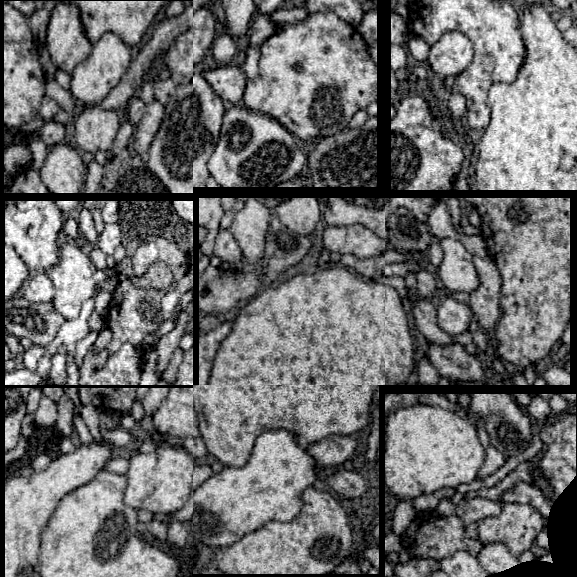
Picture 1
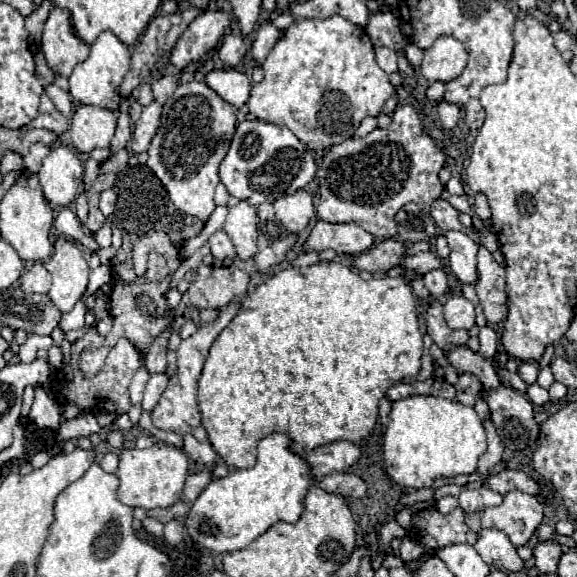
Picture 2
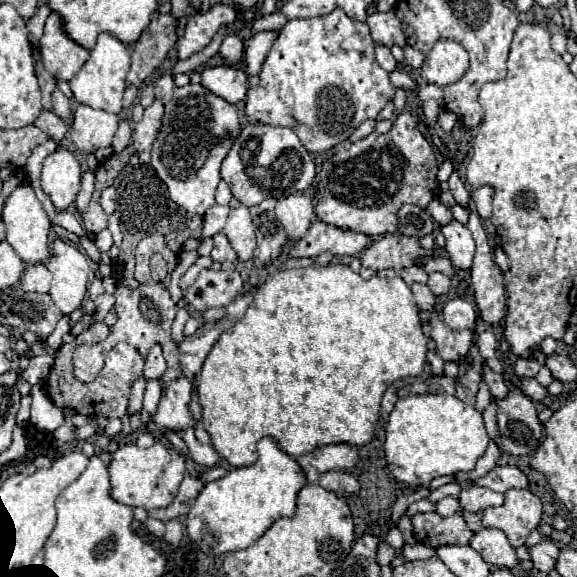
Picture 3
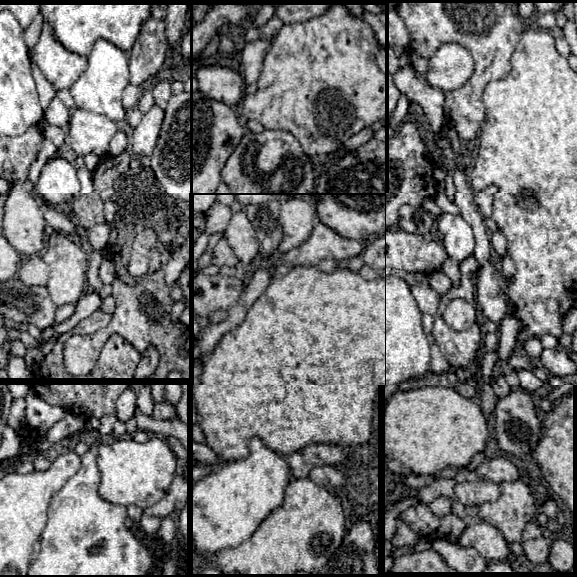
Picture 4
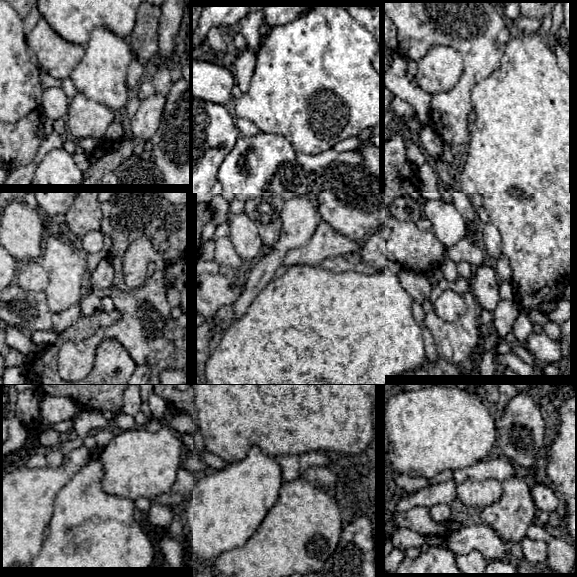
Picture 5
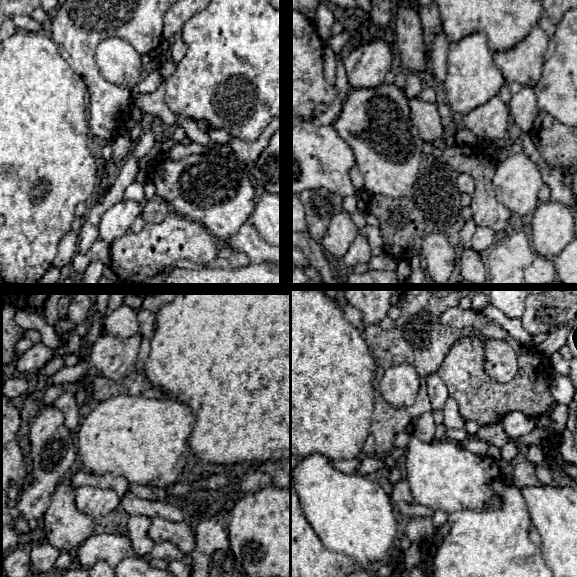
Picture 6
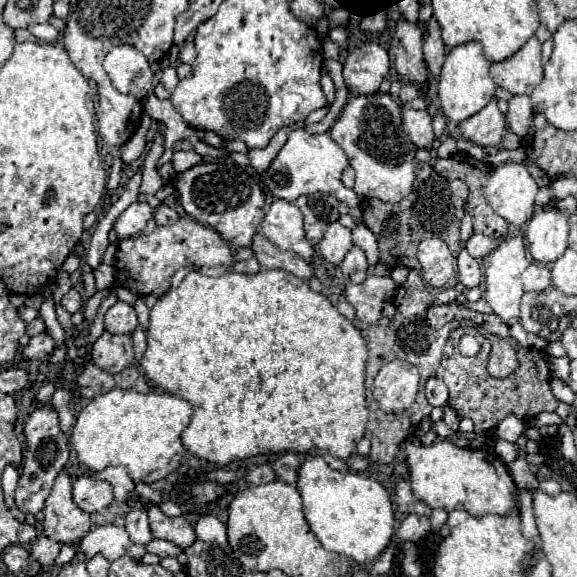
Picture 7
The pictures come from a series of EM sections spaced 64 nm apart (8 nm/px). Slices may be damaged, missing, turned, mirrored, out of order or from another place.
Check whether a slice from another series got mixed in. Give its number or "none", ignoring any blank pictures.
none

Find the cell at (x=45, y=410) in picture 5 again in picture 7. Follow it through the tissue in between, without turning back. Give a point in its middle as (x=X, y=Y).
(x=508, y=430)

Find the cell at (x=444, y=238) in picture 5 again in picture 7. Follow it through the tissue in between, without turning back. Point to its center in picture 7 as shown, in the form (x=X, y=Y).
(x=131, y=222)

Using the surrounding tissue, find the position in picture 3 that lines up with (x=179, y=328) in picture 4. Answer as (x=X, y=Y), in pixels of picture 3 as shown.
(x=183, y=336)

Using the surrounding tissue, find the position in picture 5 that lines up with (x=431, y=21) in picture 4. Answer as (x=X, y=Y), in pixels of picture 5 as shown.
(x=420, y=22)

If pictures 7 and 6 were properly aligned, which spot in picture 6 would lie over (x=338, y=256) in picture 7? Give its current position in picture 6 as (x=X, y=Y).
(x=342, y=250)

